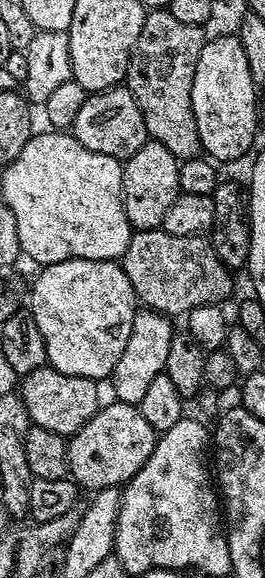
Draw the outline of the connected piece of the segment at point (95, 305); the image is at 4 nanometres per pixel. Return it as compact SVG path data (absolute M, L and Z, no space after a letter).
M69 258L41 267L37 272L28 309L40 328L40 336L44 336L47 363L68 376L109 379L124 352L124 344L128 344L128 336L132 336L132 320L136 313L134 289L121 265L117 261Z

